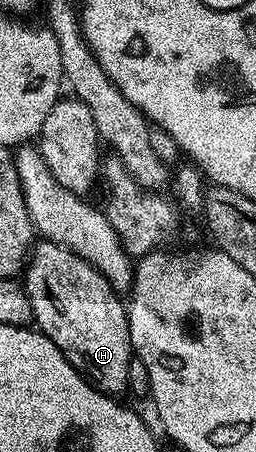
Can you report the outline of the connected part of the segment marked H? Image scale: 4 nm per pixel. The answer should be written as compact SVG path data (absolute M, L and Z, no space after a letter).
M39 241L24 267L24 289L34 313L32 322L103 394L122 396L130 385L130 329L123 299L88 260L55 242Z

